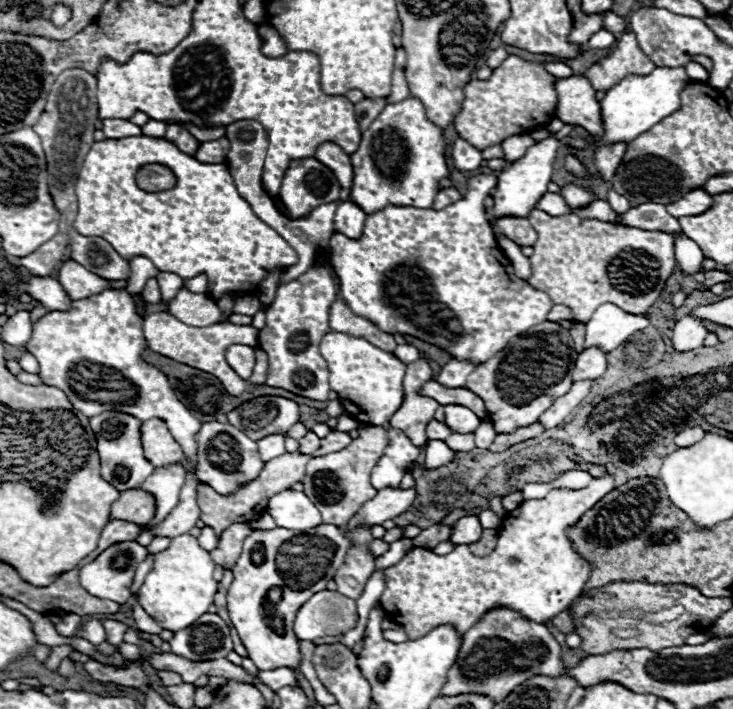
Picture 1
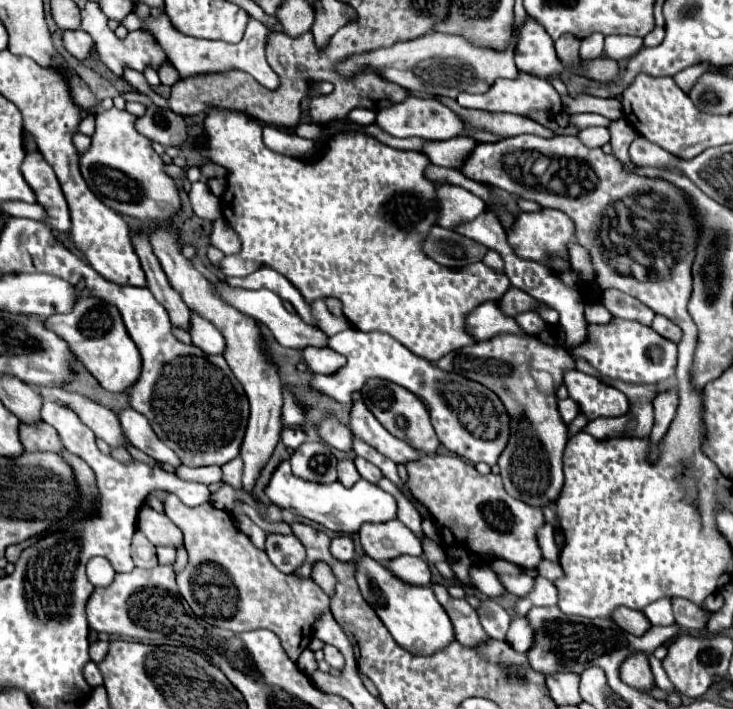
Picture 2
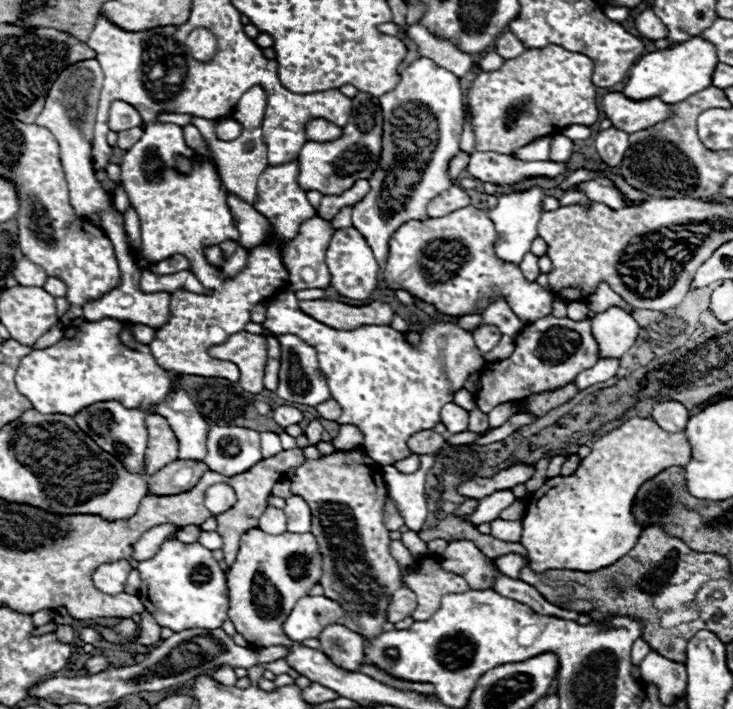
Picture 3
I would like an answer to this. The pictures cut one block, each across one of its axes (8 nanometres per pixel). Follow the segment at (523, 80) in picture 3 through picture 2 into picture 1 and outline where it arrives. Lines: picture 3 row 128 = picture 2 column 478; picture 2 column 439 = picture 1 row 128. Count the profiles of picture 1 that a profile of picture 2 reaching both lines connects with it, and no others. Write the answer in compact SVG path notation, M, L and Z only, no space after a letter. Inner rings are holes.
M508 56L502 66L492 70L488 80L472 80L466 84L464 104L454 118L454 128L458 136L468 140L474 148L486 150L512 134L522 134L530 128L544 126L554 118L554 108L554 76L548 74L542 64L532 64L520 60L518 56Z

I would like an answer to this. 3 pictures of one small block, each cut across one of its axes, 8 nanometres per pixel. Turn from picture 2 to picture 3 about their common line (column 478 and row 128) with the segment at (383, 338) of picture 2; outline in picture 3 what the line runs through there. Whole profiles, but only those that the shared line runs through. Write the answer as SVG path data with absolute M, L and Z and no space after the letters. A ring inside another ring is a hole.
M418 58L402 72L398 88L386 92L378 100L384 116L382 162L368 180L368 196L352 206L352 224L366 238L378 260L378 288L388 290L384 268L392 234L406 220L426 218L426 204L438 196L438 192L450 188L448 162L460 150L464 94L456 74L434 64L430 58Z

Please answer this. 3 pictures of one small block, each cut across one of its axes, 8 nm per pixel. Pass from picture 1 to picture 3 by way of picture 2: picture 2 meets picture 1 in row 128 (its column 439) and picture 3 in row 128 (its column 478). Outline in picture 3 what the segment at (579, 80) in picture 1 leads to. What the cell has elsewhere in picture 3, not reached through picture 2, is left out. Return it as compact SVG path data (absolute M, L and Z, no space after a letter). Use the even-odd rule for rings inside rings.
M622 92L606 94L602 98L602 110L612 120L612 126L616 126L628 134L634 134L638 130L664 122L674 114L672 104L666 104L660 98L630 100Z

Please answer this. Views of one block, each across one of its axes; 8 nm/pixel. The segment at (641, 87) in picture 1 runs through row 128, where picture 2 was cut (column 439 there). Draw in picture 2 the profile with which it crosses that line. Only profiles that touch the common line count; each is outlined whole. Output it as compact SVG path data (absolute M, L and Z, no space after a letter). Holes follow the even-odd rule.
M366 554L358 556L356 564L358 566L354 576L364 600L374 608L374 612L380 616L380 620L384 622L384 626L390 630L390 634L400 646L404 646L412 654L430 656L454 640L452 622L446 610L438 604L432 586L406 584L400 578L396 578L386 566L382 566L380 562L372 560Z

